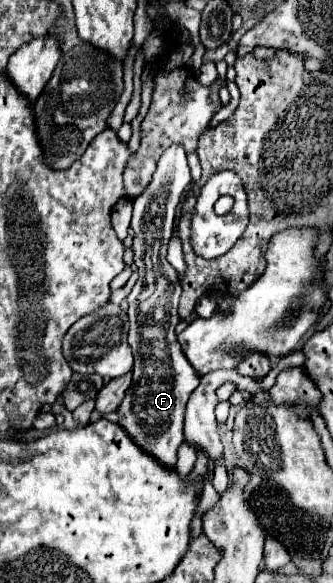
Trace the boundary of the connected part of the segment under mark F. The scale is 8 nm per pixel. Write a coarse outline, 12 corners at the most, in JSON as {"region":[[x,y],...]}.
{"region":[[164,153],[134,199],[138,281],[126,297],[136,445],[176,465],[198,387],[176,339],[182,285],[166,261],[190,183]]}

